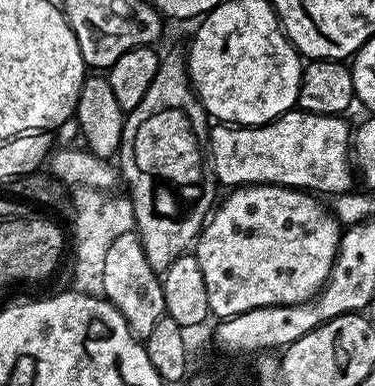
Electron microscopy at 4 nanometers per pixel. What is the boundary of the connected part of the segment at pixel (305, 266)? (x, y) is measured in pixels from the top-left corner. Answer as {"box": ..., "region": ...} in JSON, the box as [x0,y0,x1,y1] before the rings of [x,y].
{"box":[195,185,343,319],"region":[[[243,185],[232,190],[233,193],[225,202],[212,210],[207,224],[201,230],[195,246],[195,256],[199,268],[203,270],[203,283],[207,283],[207,303],[209,312],[214,318],[224,319],[234,317],[240,313],[246,313],[259,307],[271,307],[272,305],[298,305],[304,301],[310,301],[325,288],[329,276],[333,271],[333,265],[337,261],[337,248],[341,246],[343,226],[328,208],[320,205],[318,198],[312,192],[303,189],[290,189],[288,185]]]}

